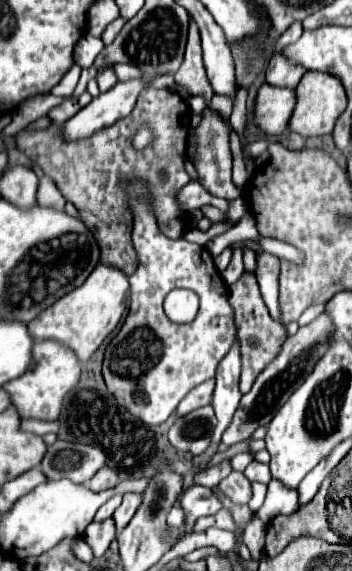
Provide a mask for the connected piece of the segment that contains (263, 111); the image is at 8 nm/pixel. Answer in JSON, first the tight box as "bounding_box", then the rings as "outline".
{"bounding_box":[252,83,296,135],"outline":[[[264,83],[256,93],[252,123],[270,135],[284,133],[288,119],[292,115],[294,103],[296,103],[294,89],[272,87]]]}

